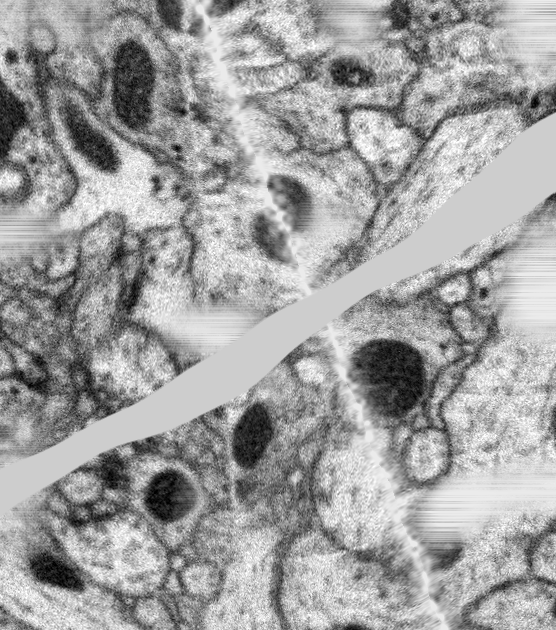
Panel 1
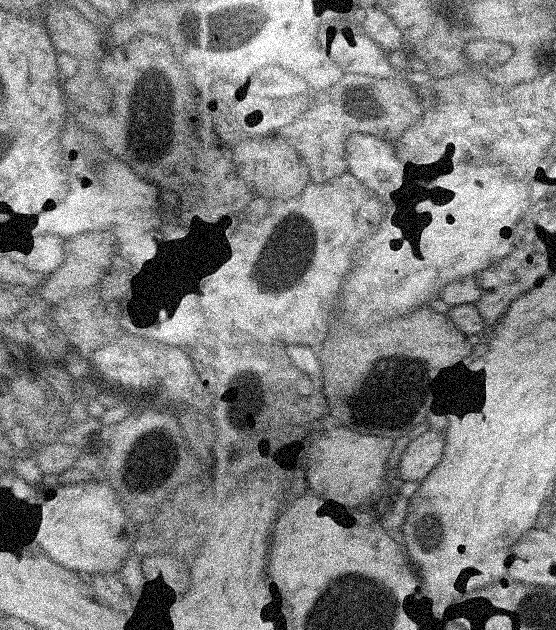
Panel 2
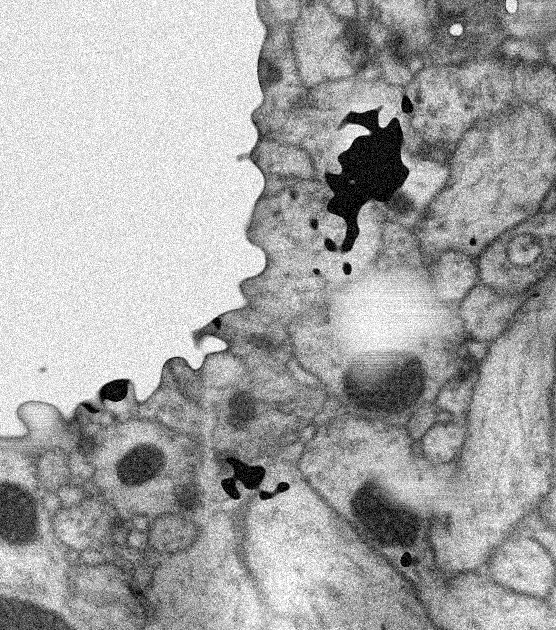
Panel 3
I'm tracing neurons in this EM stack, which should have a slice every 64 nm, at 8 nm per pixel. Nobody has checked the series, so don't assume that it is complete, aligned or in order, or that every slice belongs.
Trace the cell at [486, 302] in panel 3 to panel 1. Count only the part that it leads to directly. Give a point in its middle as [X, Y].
[470, 327]

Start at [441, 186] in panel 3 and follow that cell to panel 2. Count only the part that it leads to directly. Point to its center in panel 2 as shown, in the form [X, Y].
[372, 160]

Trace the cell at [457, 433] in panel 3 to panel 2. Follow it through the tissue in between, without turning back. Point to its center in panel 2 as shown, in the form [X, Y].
[424, 454]

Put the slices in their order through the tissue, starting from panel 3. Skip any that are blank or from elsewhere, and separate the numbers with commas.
3, 1, 2

